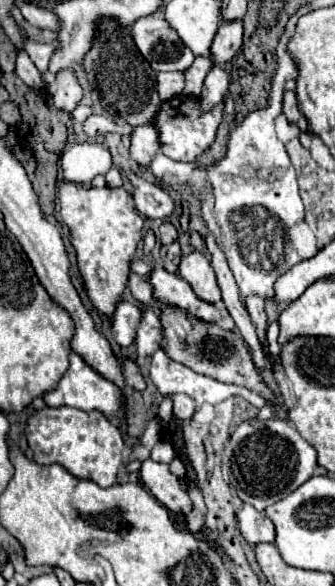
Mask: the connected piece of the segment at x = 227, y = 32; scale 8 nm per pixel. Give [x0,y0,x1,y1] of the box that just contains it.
[211,19,243,65]

